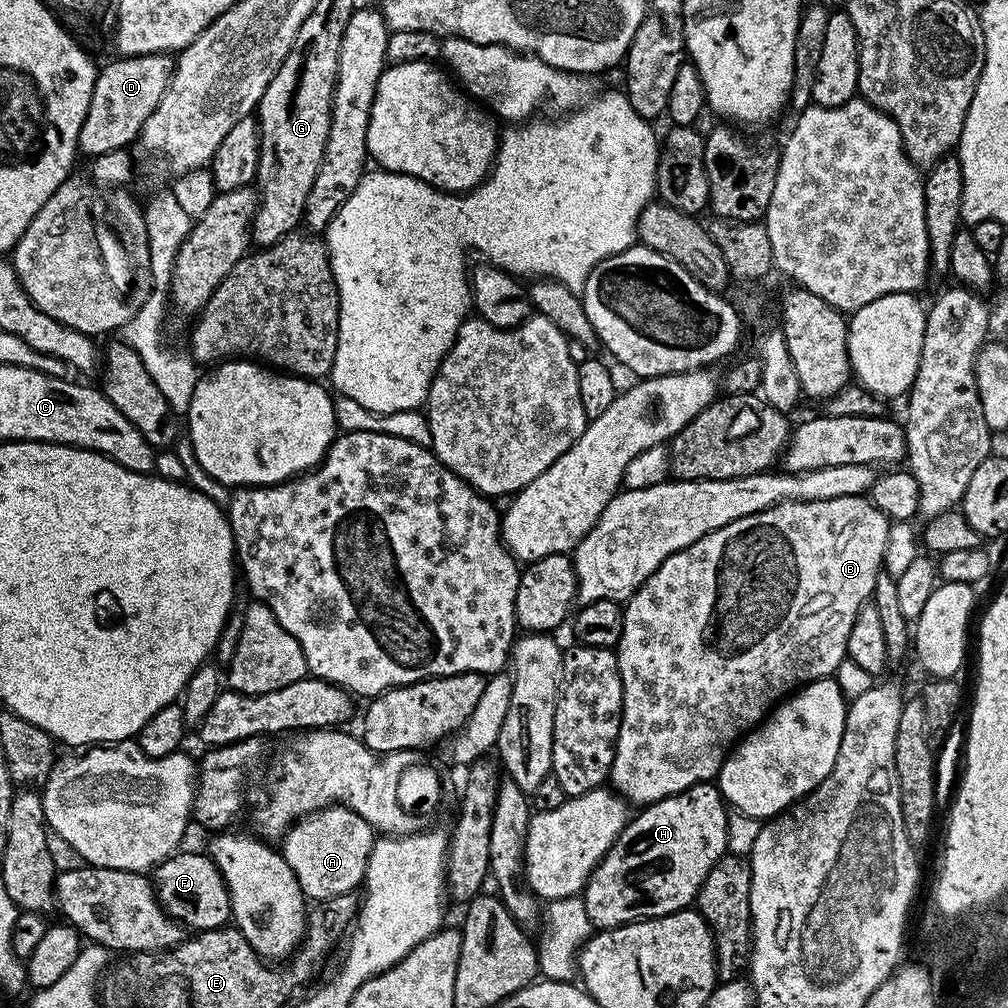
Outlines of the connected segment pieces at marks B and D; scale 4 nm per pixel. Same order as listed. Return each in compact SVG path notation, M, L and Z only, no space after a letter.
M867 495L825 500L787 500L746 518L738 518L706 534L698 542L670 554L670 558L666 558L666 562L662 562L662 566L658 566L658 570L646 578L644 584L623 605L622 638L614 649L621 672L624 705L610 784L629 805L656 804L695 784L715 781L733 745L765 719L779 701L805 684L835 677L838 666L848 654L850 626L854 626L860 607L871 601L876 576L884 567L889 523L889 518L872 504Z
M162 52L115 59L97 71L90 106L82 122L78 148L88 158L119 148L127 149L128 143L139 137L146 118L150 118L150 114L154 114L154 106L162 102L162 94L168 88L174 67L173 57Z

